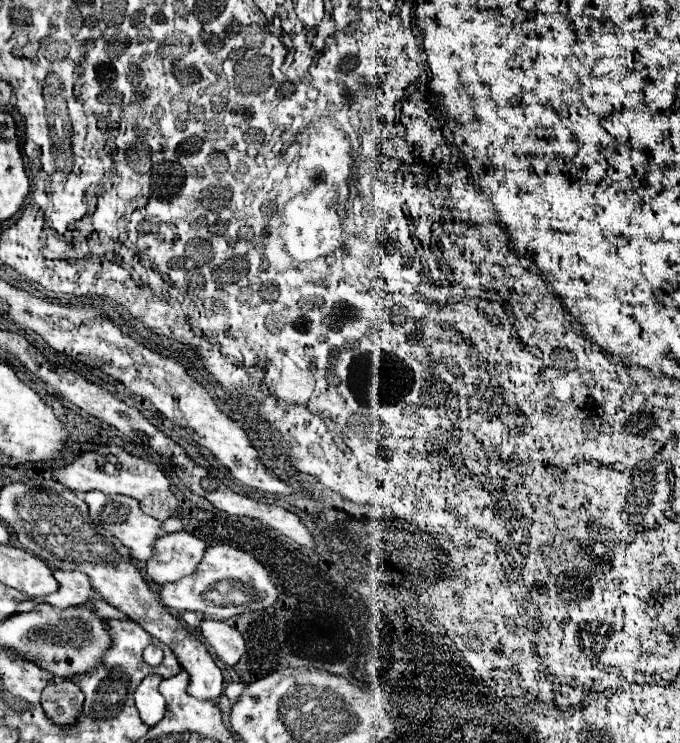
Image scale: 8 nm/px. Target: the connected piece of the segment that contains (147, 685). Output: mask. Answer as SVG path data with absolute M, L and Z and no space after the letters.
M149 674L147 680L141 682L139 688L135 690L137 710L141 714L141 720L149 726L155 726L163 718L163 710L165 710L165 700L159 692L159 684L161 684L161 676Z

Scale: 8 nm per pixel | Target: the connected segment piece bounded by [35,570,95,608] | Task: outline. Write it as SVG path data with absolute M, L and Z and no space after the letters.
M55 570L53 576L59 582L59 590L55 594L43 596L35 602L49 602L51 606L67 608L67 606L75 606L75 604L87 604L95 598L93 586L89 586L89 576L85 576L83 572Z

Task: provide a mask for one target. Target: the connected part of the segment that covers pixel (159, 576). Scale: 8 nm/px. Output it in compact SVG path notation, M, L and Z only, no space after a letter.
M181 530L165 534L155 542L157 552L147 560L145 572L159 584L175 582L195 572L203 560L207 544L195 534Z

